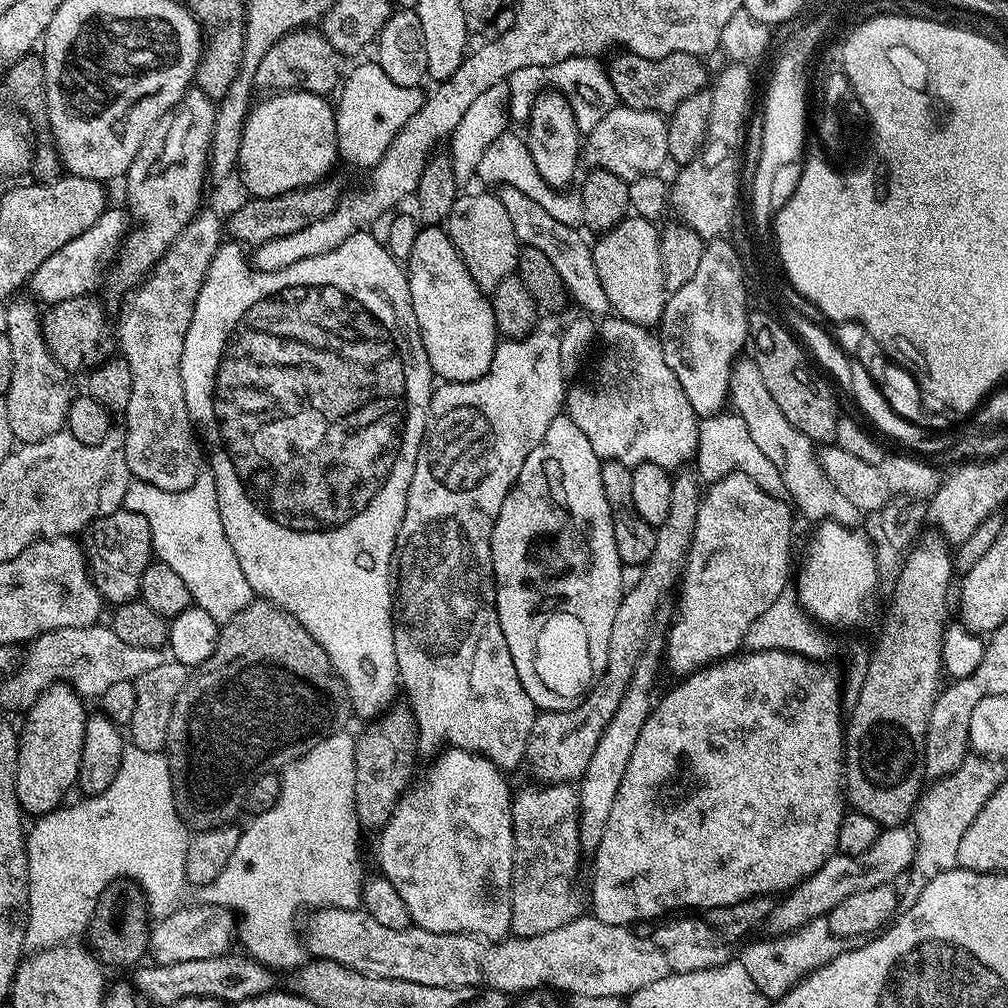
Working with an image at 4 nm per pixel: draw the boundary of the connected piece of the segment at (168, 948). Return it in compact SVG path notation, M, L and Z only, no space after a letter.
M199 902L193 908L181 906L169 916L159 917L151 925L148 937L148 952L158 964L190 962L194 958L223 956L234 944L238 932L238 920L231 908L222 904Z

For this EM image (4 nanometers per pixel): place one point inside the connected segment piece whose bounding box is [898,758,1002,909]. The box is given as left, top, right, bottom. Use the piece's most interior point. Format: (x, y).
(942, 812)

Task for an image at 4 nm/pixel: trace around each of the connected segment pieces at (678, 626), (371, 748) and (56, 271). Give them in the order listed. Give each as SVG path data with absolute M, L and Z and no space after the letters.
M731 472L718 482L707 485L700 497L694 538L678 584L680 609L676 612L672 629L666 632L666 668L668 664L670 671L677 672L677 677L691 675L699 668L715 664L717 660L737 655L745 647L746 632L754 620L789 587L792 516L794 508L787 499L779 500L766 494L754 478L746 478L746 474L741 472Z
M407 707L395 708L365 723L368 725L365 726L364 733L356 736L354 802L356 821L364 830L379 830L384 827L397 802L408 791L417 775L416 756L418 757L420 743L416 718Z
M109 207L99 216L98 222L85 230L77 238L50 254L38 270L34 272L28 283L28 290L39 303L46 306L66 301L67 298L87 295L95 291L95 286L103 277L109 264L115 259L119 247L130 230L130 216L125 209Z

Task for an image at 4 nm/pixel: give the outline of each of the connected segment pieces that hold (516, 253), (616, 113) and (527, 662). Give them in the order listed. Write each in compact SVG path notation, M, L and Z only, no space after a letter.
M472 192L469 196L457 195L446 221L450 242L458 250L470 278L486 294L490 294L502 282L502 278L513 275L520 257L520 239L514 234L514 222L506 214L499 195L488 192Z
M617 106L609 110L594 126L594 130L587 133L582 144L582 156L589 160L592 168L605 168L610 174L618 174L622 179L630 181L639 176L650 176L661 171L660 167L668 160L668 126L665 117L658 112L647 112L637 108Z
M561 414L554 418L554 422L550 422L546 434L542 434L542 442L538 442L538 446L534 446L534 450L530 450L530 454L526 454L526 462L522 462L522 470L518 474L518 478L512 483L511 490L506 494L506 498L502 502L502 510L498 510L498 518L494 522L494 530L490 538L490 550L492 551L492 577L496 579L496 609L498 610L498 622L502 626L502 634L506 638L506 646L510 646L510 658L514 658L514 670L518 670L518 678L522 682L522 690L526 690L526 694L530 694L530 702L534 702L537 709L546 712L557 712L558 710L570 710L574 706L578 706L583 702L585 696L590 694L593 686L600 681L600 675L606 670L606 662L608 661L608 647L610 646L610 626L614 626L614 614L618 614L618 606L620 599L624 596L626 589L622 586L622 570L624 565L620 563L618 558L618 546L614 546L614 522L610 514L610 502L606 502L606 490L602 490L602 470L601 459L597 456L594 446L590 446L586 434L582 434L582 430L578 430L578 426L574 426L574 422L567 414Z

